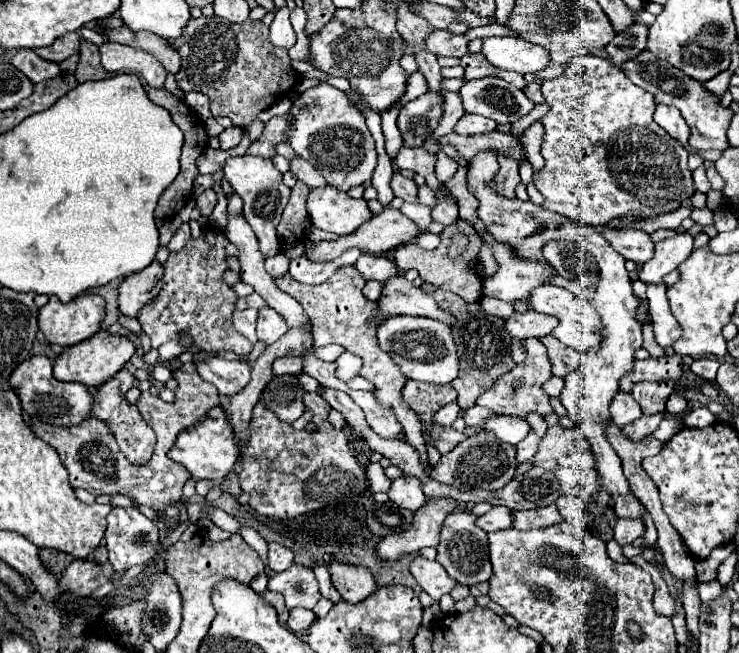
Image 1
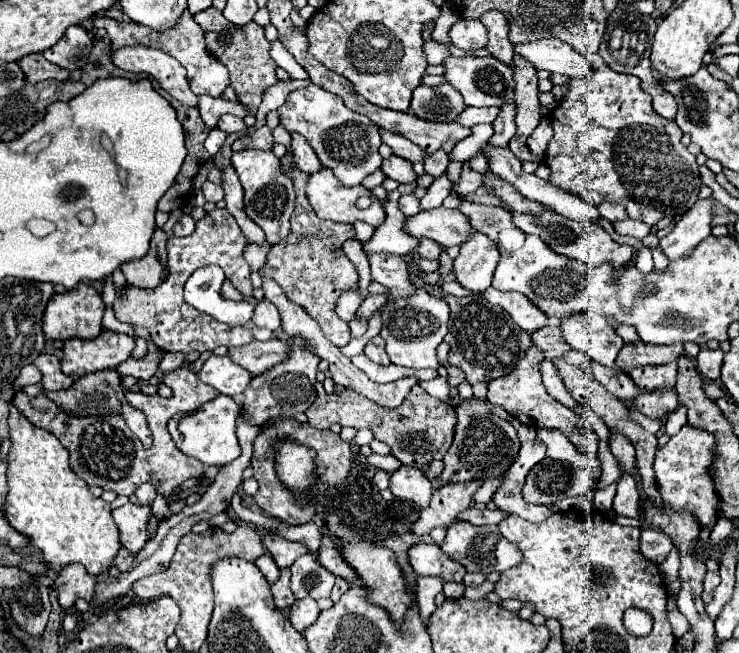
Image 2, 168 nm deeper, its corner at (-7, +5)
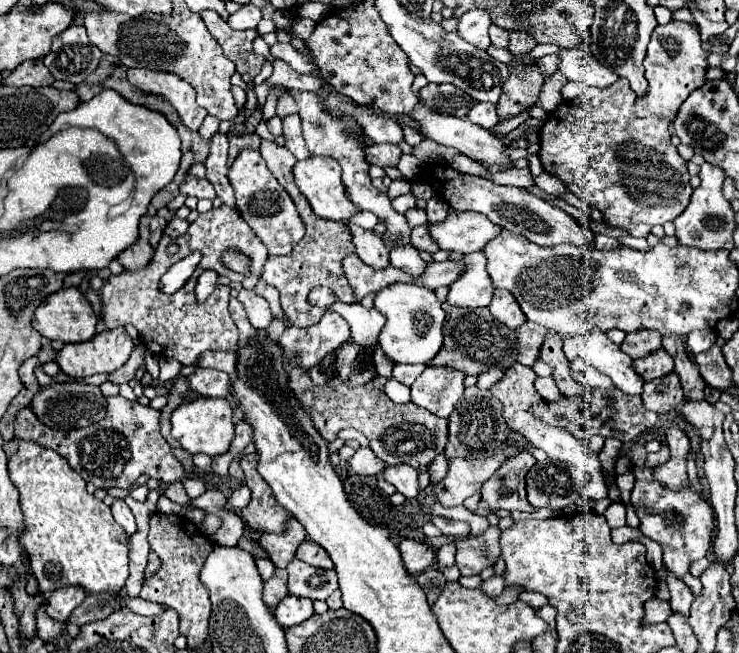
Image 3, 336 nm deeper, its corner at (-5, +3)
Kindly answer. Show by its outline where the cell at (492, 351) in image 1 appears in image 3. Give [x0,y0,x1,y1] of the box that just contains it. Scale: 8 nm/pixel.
[429,303,517,375]

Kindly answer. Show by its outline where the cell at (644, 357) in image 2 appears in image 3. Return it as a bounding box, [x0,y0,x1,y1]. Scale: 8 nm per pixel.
[621,331,661,359]

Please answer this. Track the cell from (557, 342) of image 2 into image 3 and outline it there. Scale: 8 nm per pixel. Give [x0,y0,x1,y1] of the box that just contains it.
[515,321,549,365]

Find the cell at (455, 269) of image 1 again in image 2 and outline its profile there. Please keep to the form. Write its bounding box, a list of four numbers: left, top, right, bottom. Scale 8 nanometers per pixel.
[417,239,439,259]

